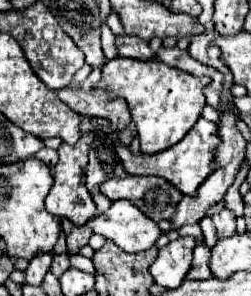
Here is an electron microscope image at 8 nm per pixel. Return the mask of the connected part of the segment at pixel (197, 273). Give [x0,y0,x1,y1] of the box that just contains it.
[186,244,212,280]

